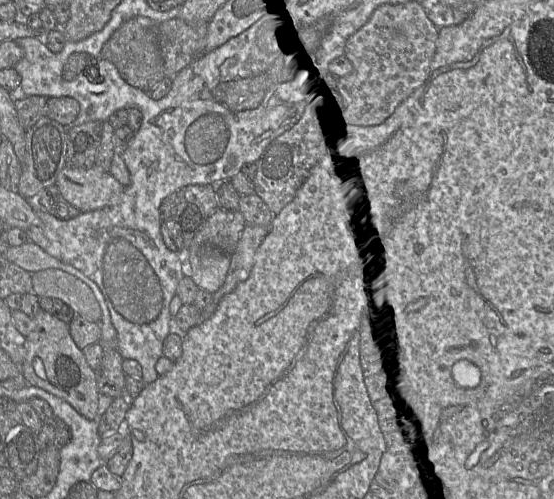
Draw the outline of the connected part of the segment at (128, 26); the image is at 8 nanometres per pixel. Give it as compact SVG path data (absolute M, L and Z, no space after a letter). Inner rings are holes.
M143 16L129 19L112 34L102 48L102 56L115 65L120 76L129 85L146 93L150 93L166 77L158 45L159 24Z

